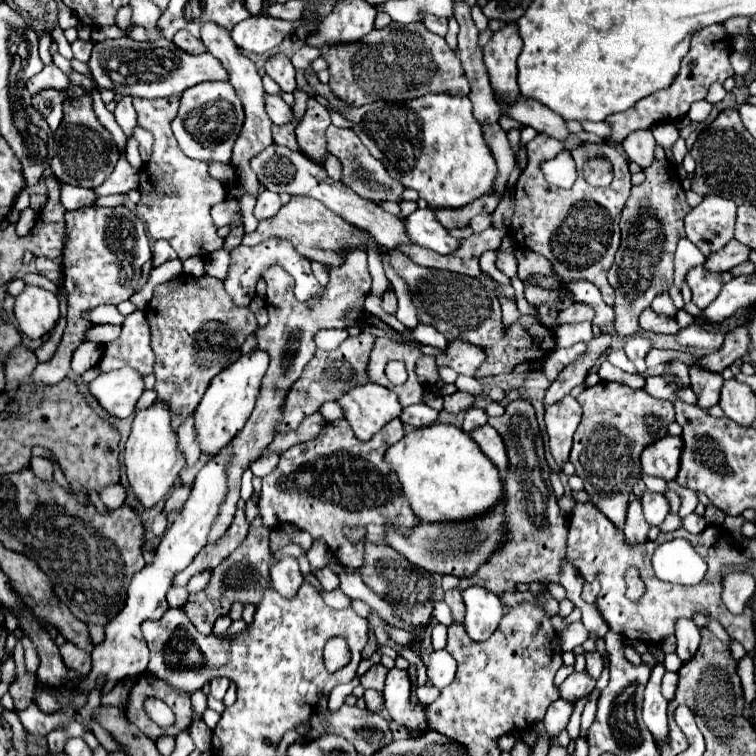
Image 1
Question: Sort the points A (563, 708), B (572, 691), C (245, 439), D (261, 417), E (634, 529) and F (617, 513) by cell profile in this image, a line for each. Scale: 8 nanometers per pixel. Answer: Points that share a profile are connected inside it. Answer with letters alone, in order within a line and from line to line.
A
B
C D
E
F

